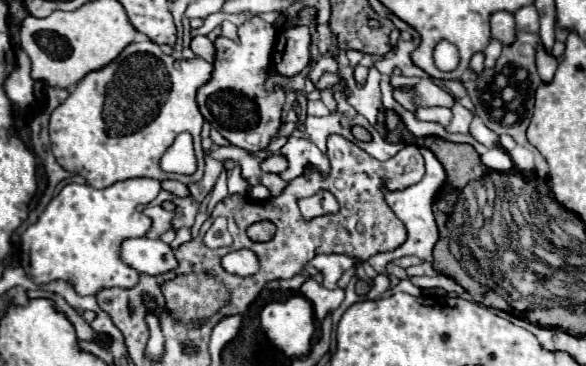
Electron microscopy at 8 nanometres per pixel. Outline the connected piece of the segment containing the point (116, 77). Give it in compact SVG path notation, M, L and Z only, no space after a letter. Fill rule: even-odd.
M150 40L128 44L114 62L86 74L52 112L52 154L62 168L80 174L94 188L106 188L130 178L200 182L205 169L200 130L205 119L196 104L196 90L210 80L210 74L212 64L200 58L182 60L182 66L178 66L172 56ZM178 132L190 132L194 138L198 170L192 176L168 174L160 168L160 158Z

